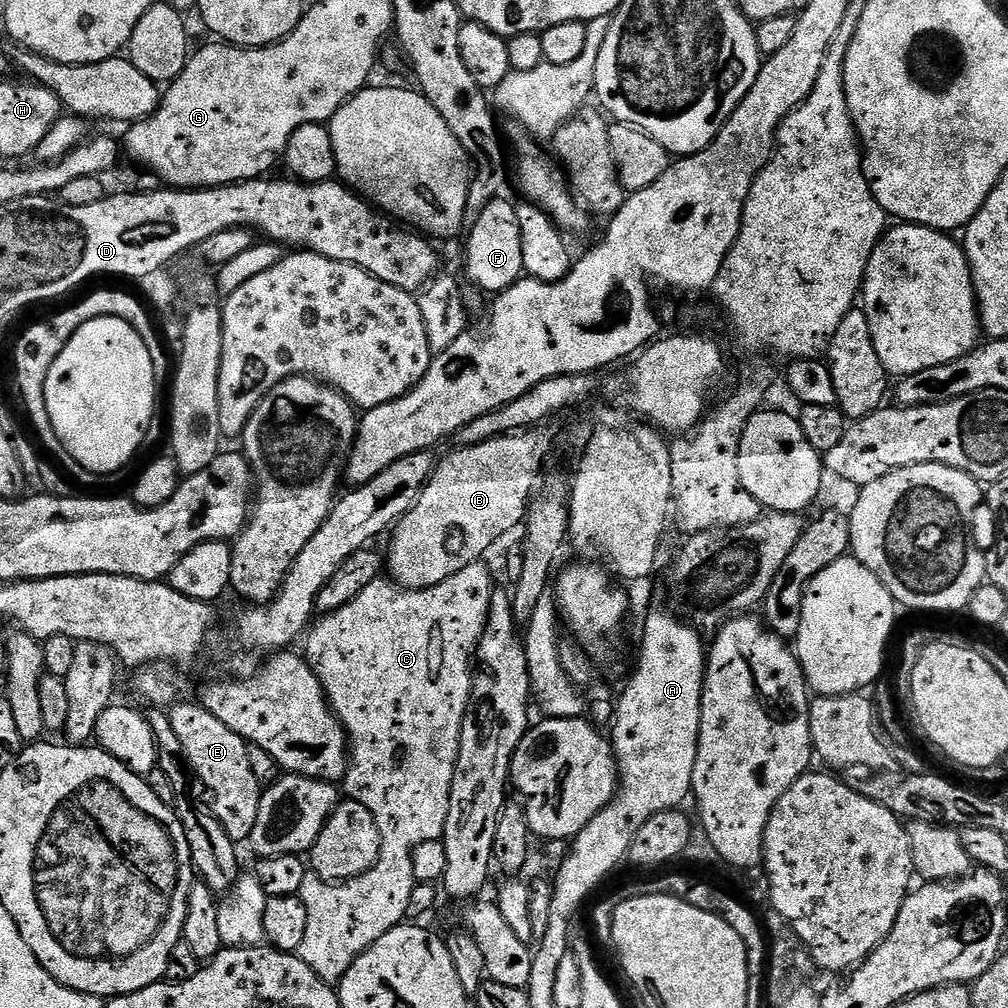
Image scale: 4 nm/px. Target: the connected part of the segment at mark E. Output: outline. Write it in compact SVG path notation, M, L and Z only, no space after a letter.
M177 703L171 709L170 715L174 734L178 734L178 742L182 742L182 750L186 750L186 758L190 758L197 780L209 793L236 788L236 816L225 815L224 828L232 833L233 837L251 837L252 828L258 818L258 810L261 808L262 784L254 774L254 770L250 770L249 745L237 732L218 722L218 718L214 718L214 714L210 714L199 703L184 703Z

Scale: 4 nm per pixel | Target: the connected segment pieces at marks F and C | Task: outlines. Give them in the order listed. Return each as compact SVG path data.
M497 198L488 203L474 227L467 229L468 249L464 252L464 268L481 293L499 294L525 275L522 262L522 230L518 226L516 204Z
M484 562L466 566L466 570L458 570L458 574L446 578L446 582L438 582L438 586L433 588L398 590L397 585L391 579L381 578L370 582L370 586L366 586L362 590L362 594L358 594L358 598L346 602L346 606L321 615L320 621L317 619L307 633L307 636L309 635L308 652L306 651L308 665L314 670L318 682L324 688L324 693L328 695L328 704L336 713L336 717L339 718L340 725L348 733L350 741L350 763L348 773L342 781L342 788L344 787L348 791L345 792L347 799L362 802L362 806L366 806L366 810L370 810L370 814L374 814L374 822L378 822L380 827L380 860L369 872L353 880L341 880L339 882L329 882L318 875L310 874L302 882L299 898L306 906L306 938L302 938L302 946L298 949L298 955L300 959L306 962L306 966L315 970L323 980L339 982L348 973L355 960L370 945L378 942L378 938L382 938L382 934L386 934L391 928L398 927L408 916L410 894L418 883L412 865L412 852L422 842L439 840L443 837L446 826L446 810L450 810L450 786L454 778L456 759L460 753L460 731L462 730L464 715L468 709L468 699L472 693L476 647L480 645L480 635L488 625L488 611L490 610L490 598L493 591L492 576L488 573L488 568Z

